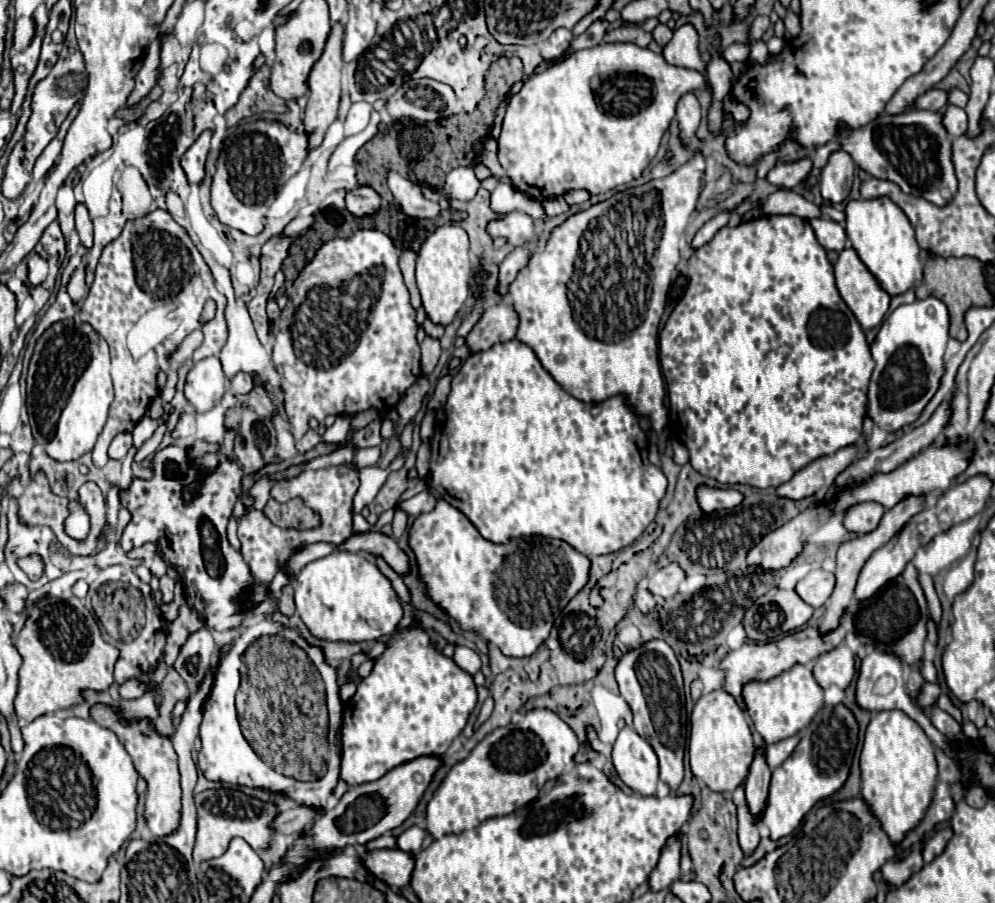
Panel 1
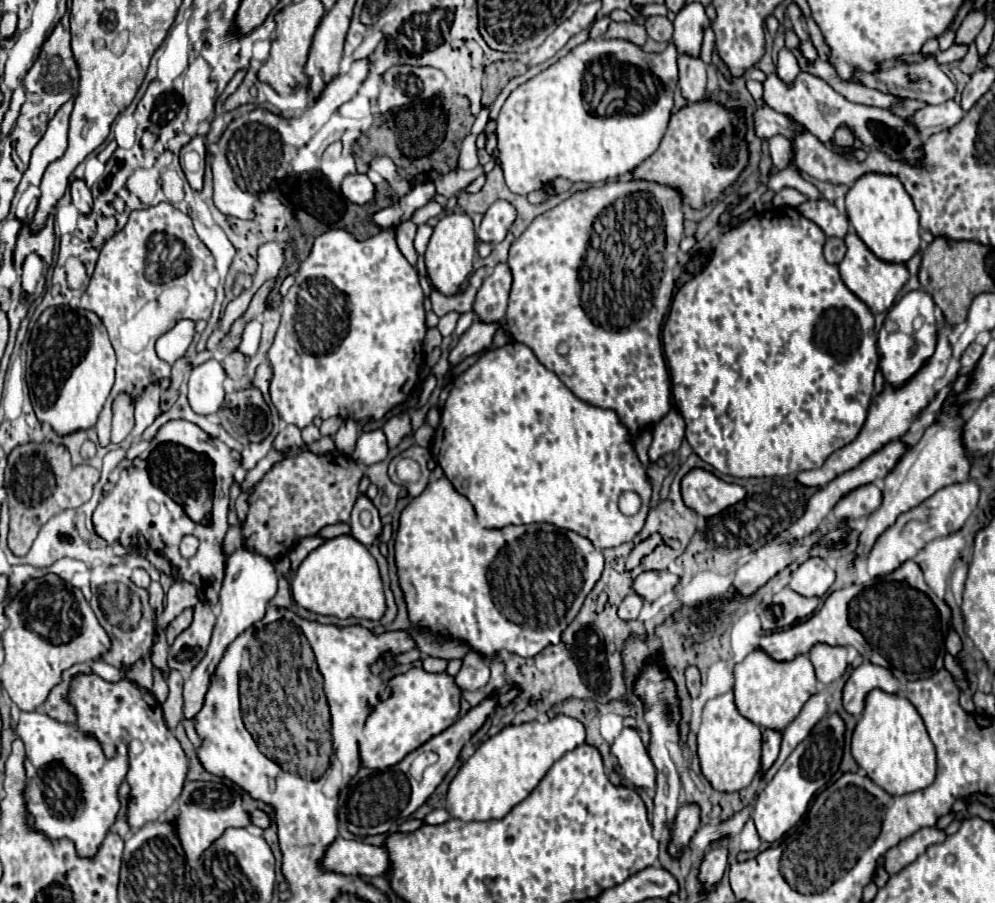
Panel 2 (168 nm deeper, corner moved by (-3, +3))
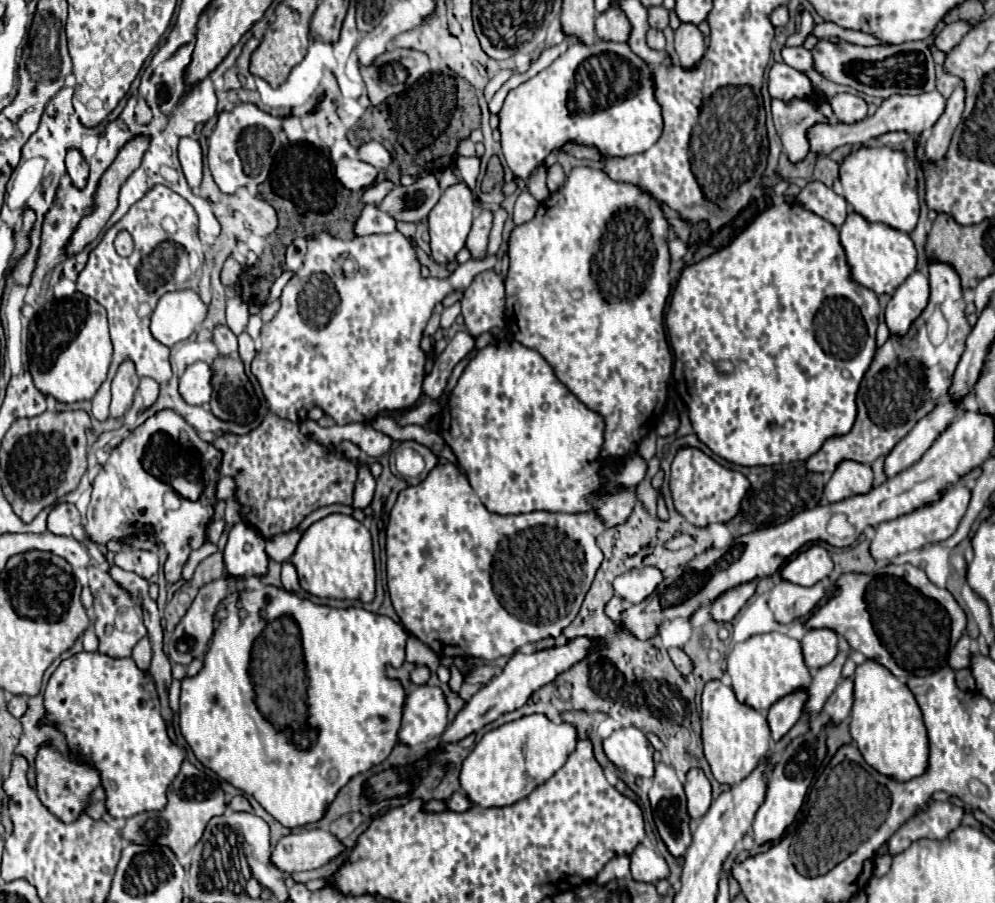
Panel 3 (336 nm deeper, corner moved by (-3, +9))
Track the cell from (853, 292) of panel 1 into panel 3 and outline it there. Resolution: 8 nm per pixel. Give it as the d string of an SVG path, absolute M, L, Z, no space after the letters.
M855 212L847 216L839 232L853 272L853 280L873 290L875 294L891 294L915 270L917 250L909 234L903 234L901 230L891 230L891 226L883 226L881 222L867 222L861 214Z

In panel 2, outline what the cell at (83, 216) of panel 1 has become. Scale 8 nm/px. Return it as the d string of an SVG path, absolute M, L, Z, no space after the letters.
M75 180L71 184L71 196L73 196L75 208L87 216L87 212L91 212L91 208L93 208L93 198L91 198L91 192L83 180Z

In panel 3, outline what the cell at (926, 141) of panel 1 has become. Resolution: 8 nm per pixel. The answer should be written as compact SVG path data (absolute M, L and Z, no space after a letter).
M783 62L773 64L769 70L769 94L779 100L791 100L793 96L817 100L811 80Z

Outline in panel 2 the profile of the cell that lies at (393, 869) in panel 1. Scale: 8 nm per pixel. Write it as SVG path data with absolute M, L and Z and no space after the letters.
M335 840L325 858L325 870L335 870L341 874L359 874L359 876L385 876L391 870L391 858L385 846L371 846L359 840Z

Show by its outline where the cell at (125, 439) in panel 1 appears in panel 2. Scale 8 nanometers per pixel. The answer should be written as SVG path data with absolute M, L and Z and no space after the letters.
M119 394L113 402L113 430L111 442L121 444L133 430L133 402L129 396Z

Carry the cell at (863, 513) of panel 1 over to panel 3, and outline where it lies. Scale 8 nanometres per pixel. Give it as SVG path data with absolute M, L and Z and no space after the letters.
M843 460L831 474L825 496L829 502L839 502L855 494L865 494L873 488L873 472L867 464Z

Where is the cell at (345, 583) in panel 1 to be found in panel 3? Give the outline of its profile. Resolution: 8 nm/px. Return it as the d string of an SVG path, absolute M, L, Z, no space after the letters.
M329 514L311 524L293 556L291 564L299 574L301 588L319 598L337 600L361 600L371 602L375 598L375 560L371 550L371 534L363 522L345 514Z

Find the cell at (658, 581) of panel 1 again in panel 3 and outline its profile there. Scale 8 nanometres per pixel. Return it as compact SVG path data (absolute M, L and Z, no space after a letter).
M637 568L613 580L613 590L627 604L643 602L663 580L663 574L657 568Z

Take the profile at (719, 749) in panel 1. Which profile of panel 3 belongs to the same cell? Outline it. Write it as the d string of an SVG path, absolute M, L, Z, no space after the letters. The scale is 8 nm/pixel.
M719 680L707 682L701 702L701 724L703 724L703 750L717 782L735 786L747 778L759 760L769 752L771 730L763 712L743 706L733 690Z

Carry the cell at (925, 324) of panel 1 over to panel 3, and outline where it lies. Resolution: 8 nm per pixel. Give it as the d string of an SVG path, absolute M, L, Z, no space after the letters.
M915 270L895 292L885 308L885 322L891 334L907 334L911 322L925 310L929 300L929 280Z

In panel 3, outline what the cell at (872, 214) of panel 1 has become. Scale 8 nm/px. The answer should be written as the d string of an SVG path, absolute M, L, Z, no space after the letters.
M859 146L841 162L839 180L843 184L845 200L869 222L883 222L903 232L915 228L919 218L917 168L909 152L889 146Z

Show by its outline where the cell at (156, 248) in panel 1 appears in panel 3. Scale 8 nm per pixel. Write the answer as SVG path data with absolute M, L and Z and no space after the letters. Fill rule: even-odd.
M163 184L153 186L139 202L135 202L129 212L105 232L97 248L91 250L89 260L77 276L75 284L81 294L95 298L107 310L113 342L113 360L109 366L109 376L93 398L93 416L97 420L107 420L109 416L109 386L117 372L117 366L125 358L135 362L139 376L149 376L159 384L171 378L169 348L151 336L149 318L161 294L181 288L197 288L201 280L201 266L203 246L197 236L197 214L183 196ZM121 228L129 230L135 242L135 250L127 258L121 258L113 246L113 240Z

